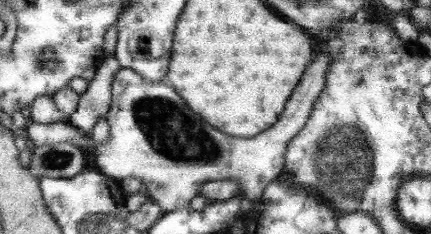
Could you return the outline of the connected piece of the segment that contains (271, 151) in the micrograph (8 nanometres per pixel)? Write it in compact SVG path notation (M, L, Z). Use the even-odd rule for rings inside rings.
M326 52L317 53L315 62L307 66L307 74L303 74L303 82L295 86L295 94L291 94L291 102L287 102L287 110L283 110L283 118L271 126L271 130L263 130L251 138L237 138L228 134L221 134L209 124L203 124L197 114L189 112L183 100L173 92L167 81L147 81L138 71L122 68L112 84L112 107L107 114L110 122L110 137L102 143L93 142L91 133L82 131L70 122L56 122L48 125L32 122L28 129L28 136L35 147L69 142L94 156L96 170L114 178L117 181L126 178L140 178L144 184L144 193L148 198L157 201L165 213L170 210L182 209L188 206L191 197L198 194L198 190L207 181L229 179L238 184L243 197L249 200L252 207L260 203L262 190L275 177L282 174L286 162L286 148L308 121L313 101L323 88L324 76L330 66L330 55Z

